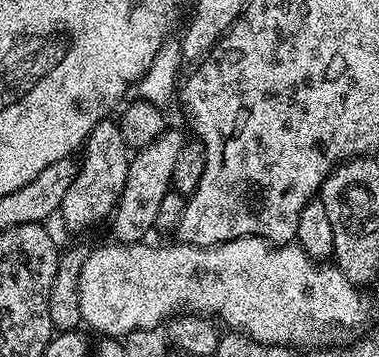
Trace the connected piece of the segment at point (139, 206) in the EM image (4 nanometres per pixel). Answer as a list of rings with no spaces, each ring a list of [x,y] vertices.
[[[165,129],[161,135],[150,145],[139,148],[128,160],[128,172],[126,173],[126,185],[122,189],[122,197],[116,203],[116,209],[110,216],[112,223],[112,239],[118,243],[139,243],[145,238],[147,231],[151,232],[155,225],[155,217],[161,208],[162,199],[168,191],[173,190],[172,178],[174,177],[174,165],[178,162],[178,153],[186,142],[186,135],[180,131]]]

